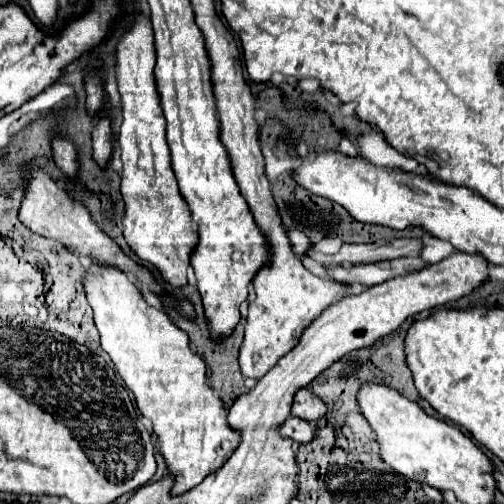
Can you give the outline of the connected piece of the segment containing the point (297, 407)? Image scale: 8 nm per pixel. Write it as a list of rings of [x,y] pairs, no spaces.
[[[301,388],[295,394],[293,406],[291,406],[291,414],[301,418],[301,420],[307,420],[307,422],[317,422],[317,420],[327,416],[327,406],[309,388]]]

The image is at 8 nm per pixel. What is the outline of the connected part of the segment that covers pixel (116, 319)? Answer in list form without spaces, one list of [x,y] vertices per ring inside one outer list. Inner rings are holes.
[[[91,258],[89,262],[85,262],[83,290],[95,314],[95,326],[101,334],[101,348],[111,356],[119,376],[135,394],[139,412],[153,420],[153,432],[159,440],[159,452],[165,458],[169,476],[173,478],[171,496],[179,496],[195,488],[205,476],[221,468],[223,462],[227,462],[239,446],[239,432],[233,430],[227,422],[227,408],[207,382],[207,364],[189,348],[187,332],[175,326],[161,308],[149,306],[143,300],[141,290],[121,268],[107,266],[103,262],[99,264],[99,260]]]

